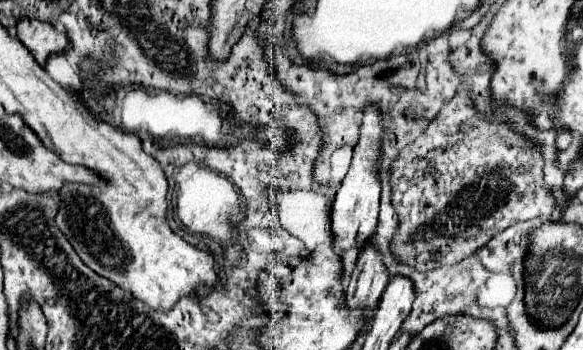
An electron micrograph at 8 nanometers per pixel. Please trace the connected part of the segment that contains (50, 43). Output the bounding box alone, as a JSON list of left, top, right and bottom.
[16,18,70,66]

